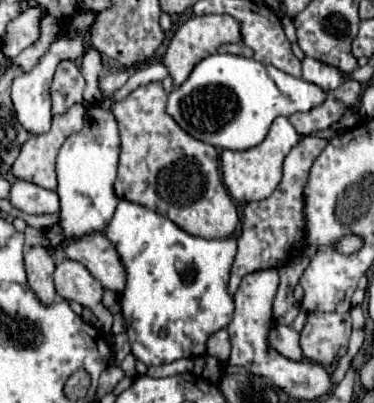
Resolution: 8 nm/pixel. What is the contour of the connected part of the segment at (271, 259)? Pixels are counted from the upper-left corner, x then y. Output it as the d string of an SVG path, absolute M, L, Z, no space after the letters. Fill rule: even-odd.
M305 137L297 147L291 149L291 153L285 159L285 173L279 187L273 191L271 197L253 201L243 209L243 227L241 235L237 239L239 249L237 257L231 269L231 281L229 291L235 293L243 275L259 271L259 269L271 269L279 267L287 261L289 251L295 247L297 241L305 241L305 215L303 215L303 187L309 177L309 169L317 155L325 149L327 139L321 137ZM245 267L245 271L243 271Z

